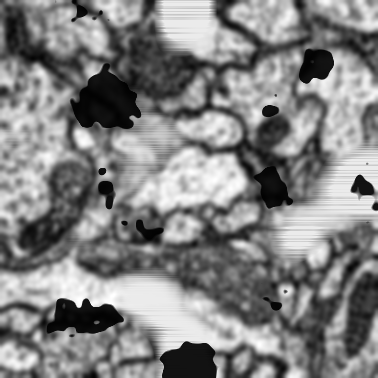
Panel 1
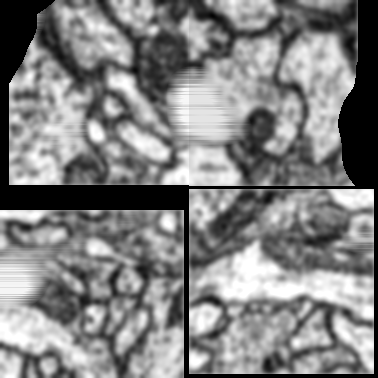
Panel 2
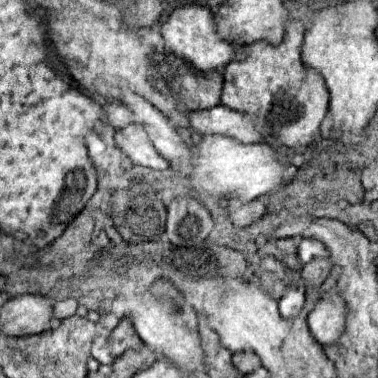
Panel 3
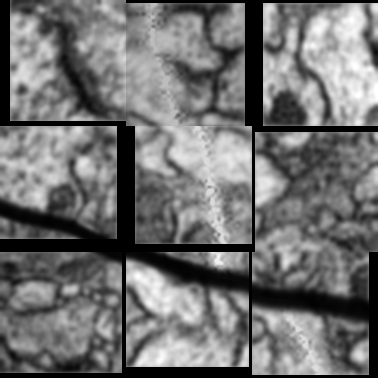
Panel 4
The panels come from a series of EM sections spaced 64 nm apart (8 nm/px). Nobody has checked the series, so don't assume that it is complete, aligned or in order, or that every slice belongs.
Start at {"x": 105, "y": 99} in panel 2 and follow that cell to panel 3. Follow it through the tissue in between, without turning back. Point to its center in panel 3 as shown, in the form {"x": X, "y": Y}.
{"x": 119, "y": 112}

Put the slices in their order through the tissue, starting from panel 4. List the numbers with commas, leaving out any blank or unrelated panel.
4, 3, 2, 1

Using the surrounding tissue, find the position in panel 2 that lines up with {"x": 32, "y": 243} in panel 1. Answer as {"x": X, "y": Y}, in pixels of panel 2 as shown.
{"x": 218, "y": 233}

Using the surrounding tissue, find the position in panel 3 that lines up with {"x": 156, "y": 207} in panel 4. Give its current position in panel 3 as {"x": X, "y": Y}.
{"x": 148, "y": 198}

